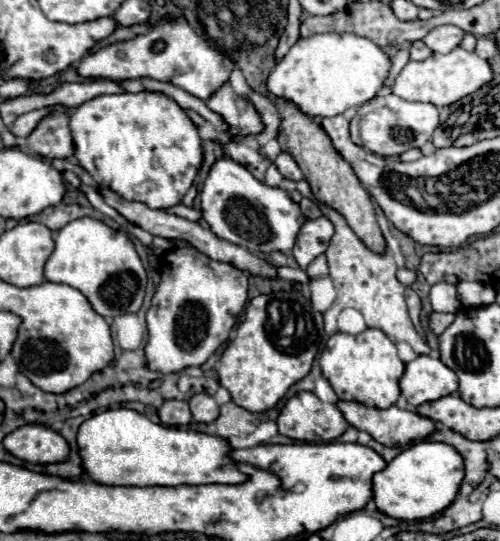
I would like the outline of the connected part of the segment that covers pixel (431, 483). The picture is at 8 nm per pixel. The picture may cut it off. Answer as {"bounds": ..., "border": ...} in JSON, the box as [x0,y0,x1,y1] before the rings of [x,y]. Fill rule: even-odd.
{"bounds":[374,441,462,519],"border":[[[420,441],[404,449],[400,455],[396,455],[382,471],[374,473],[374,503],[380,513],[394,519],[428,519],[444,511],[454,501],[462,479],[462,457],[454,447],[446,443]]]}

